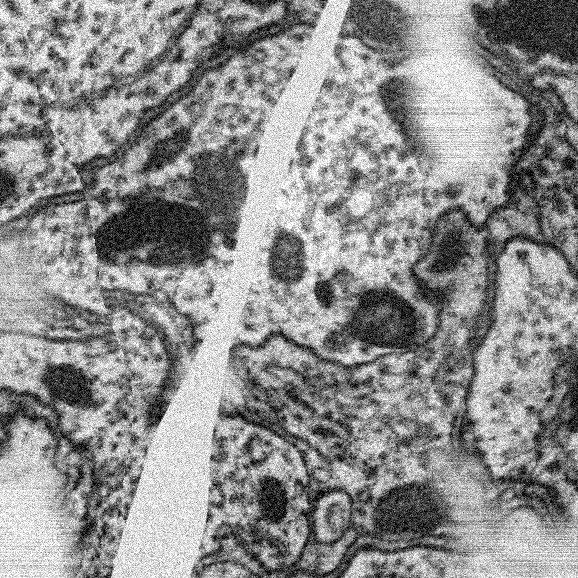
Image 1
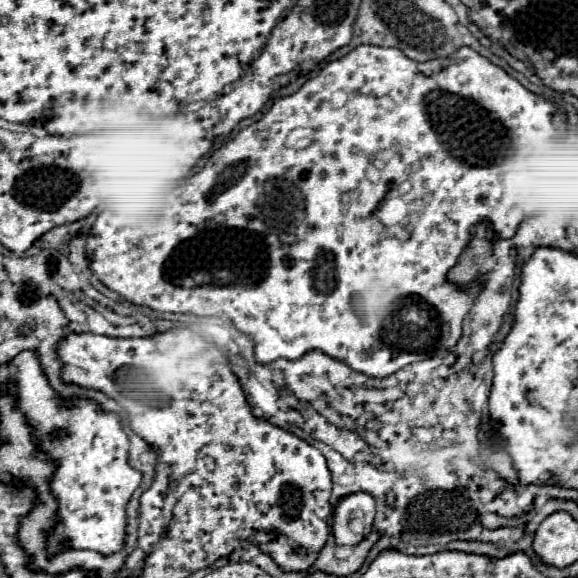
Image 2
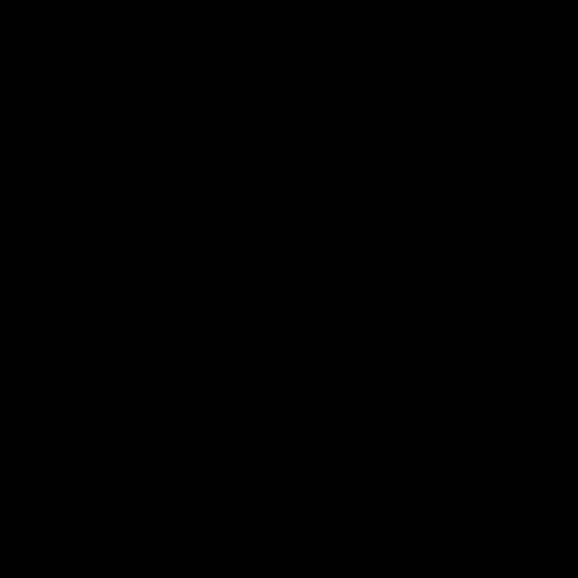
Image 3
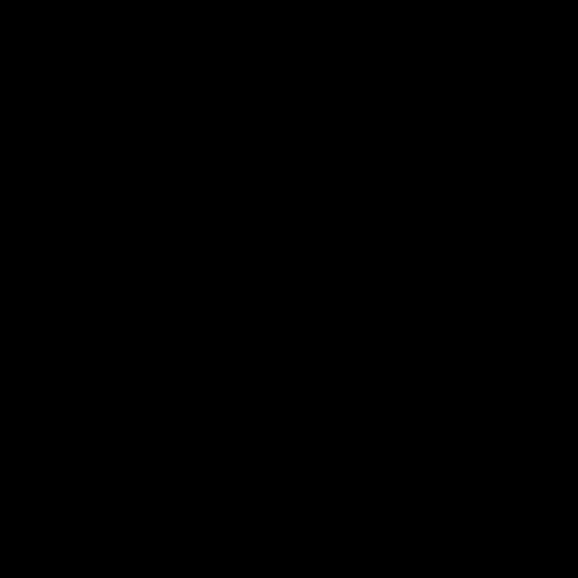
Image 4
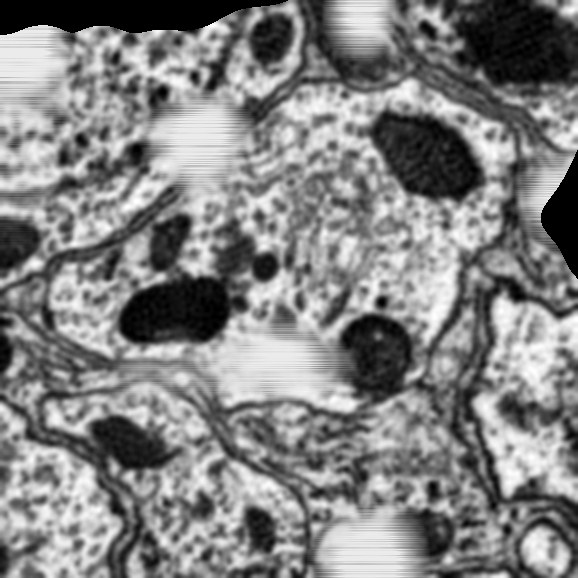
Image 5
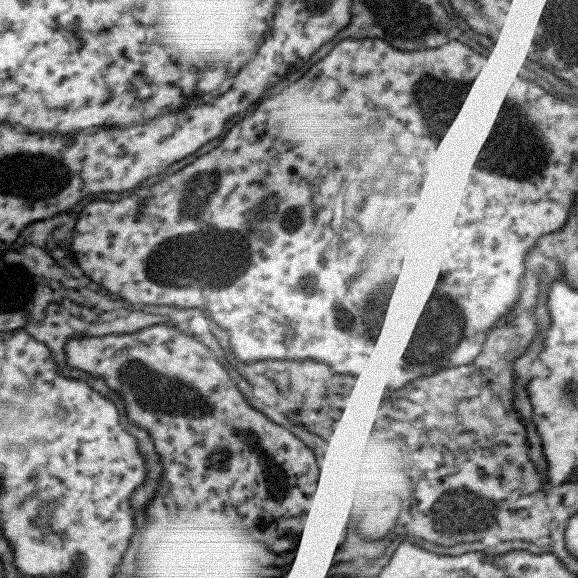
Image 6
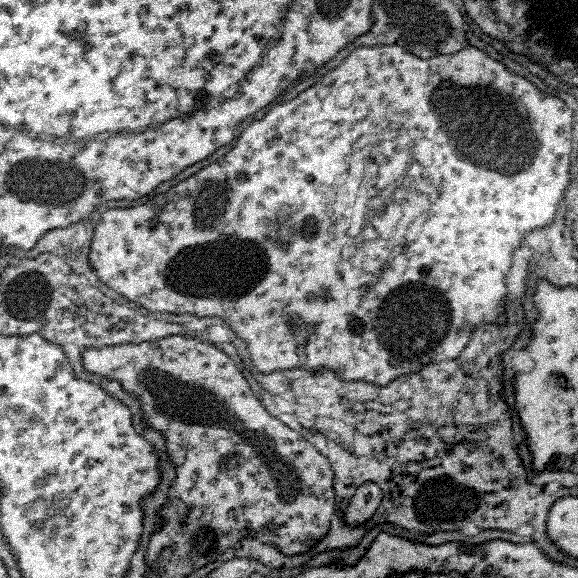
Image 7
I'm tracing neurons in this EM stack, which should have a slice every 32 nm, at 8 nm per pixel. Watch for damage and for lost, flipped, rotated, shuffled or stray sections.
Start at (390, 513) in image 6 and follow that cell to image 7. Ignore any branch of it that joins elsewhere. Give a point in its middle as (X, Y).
(368, 497)

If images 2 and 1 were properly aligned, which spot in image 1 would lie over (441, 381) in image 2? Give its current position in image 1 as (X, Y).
(418, 376)

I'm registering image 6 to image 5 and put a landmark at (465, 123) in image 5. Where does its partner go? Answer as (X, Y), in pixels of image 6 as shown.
(533, 105)

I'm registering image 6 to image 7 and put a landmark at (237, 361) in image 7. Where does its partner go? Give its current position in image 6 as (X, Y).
(218, 353)

